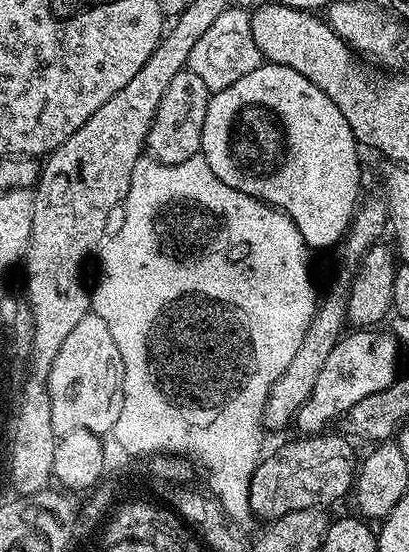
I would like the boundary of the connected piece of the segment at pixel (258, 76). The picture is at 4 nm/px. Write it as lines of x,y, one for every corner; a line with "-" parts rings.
266,61
260,67
253,69
252,73
233,82
223,91
215,91
211,94
208,113
204,117
200,153
208,161
212,173
216,173
216,177
220,177
220,181
224,181
224,185
232,185
232,189
283,211
294,222
296,229
300,229
307,248
315,249
314,247
331,246
330,248
333,248
341,243
342,236
345,235
346,230
350,228
351,221
354,220
354,212
360,202
358,190
362,187
362,167
358,164
358,150
360,150
360,144
354,138
354,130
348,125
344,113
340,113
340,109
336,109
336,105
332,101
332,97
328,97
328,93
316,89
316,85
312,85
312,81
308,81
308,77
304,77
304,73
296,73
296,69
288,69
288,65
276,65

